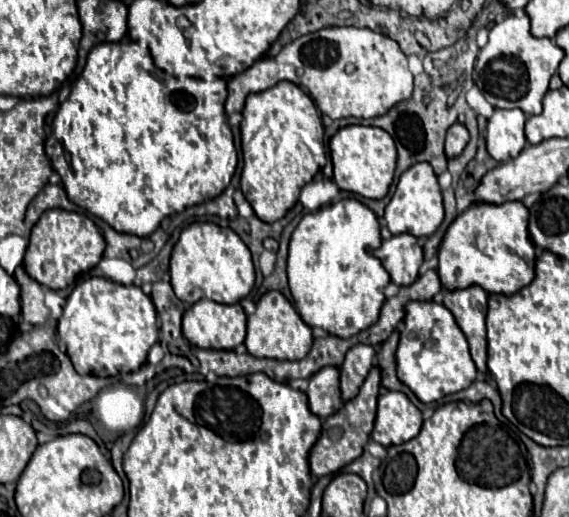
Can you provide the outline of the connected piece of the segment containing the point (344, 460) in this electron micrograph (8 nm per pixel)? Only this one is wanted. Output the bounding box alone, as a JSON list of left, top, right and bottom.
[310,365,380,477]

